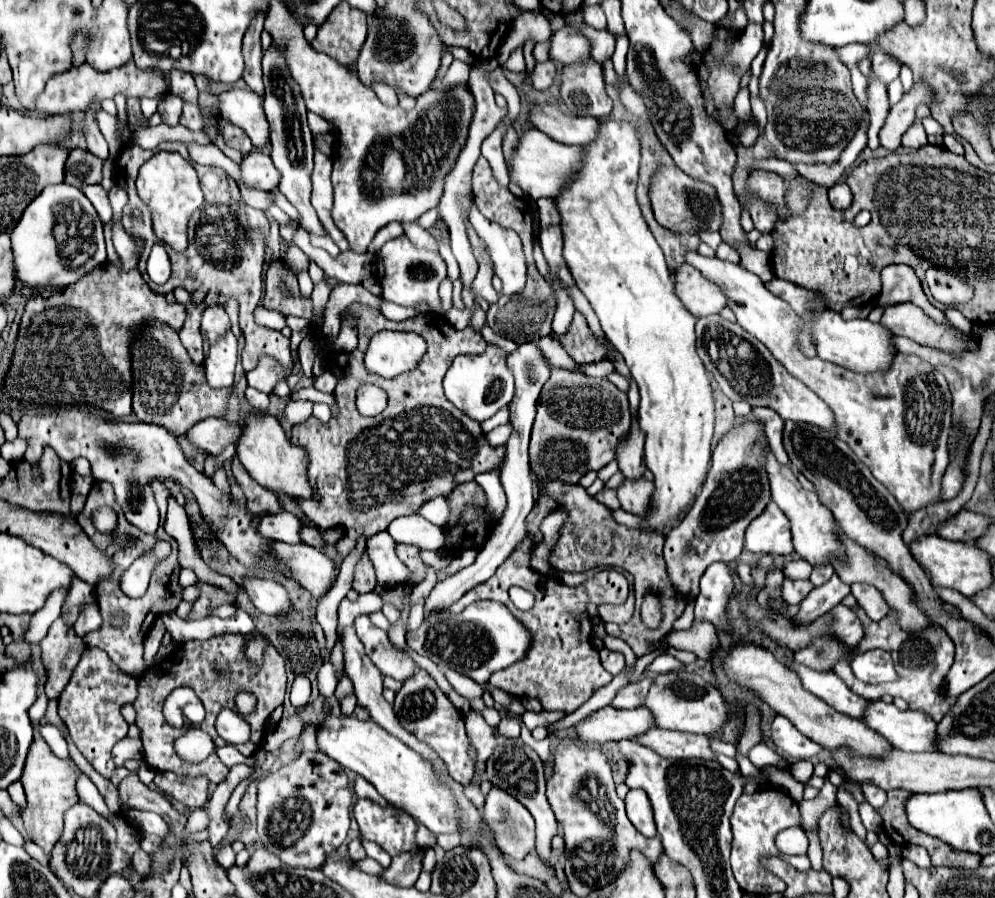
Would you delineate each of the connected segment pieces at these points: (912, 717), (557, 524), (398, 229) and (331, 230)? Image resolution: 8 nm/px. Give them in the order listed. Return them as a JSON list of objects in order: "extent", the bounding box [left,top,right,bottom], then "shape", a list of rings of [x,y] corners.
[{"extent":[863,700,937,752],"shape":[[[881,700],[871,702],[863,722],[881,732],[895,748],[903,752],[935,752],[937,722],[919,710],[899,710]]]},{"extent":[541,510,565,548],"shape":[[[555,510],[551,516],[547,516],[545,520],[543,520],[543,524],[541,524],[541,540],[549,546],[551,544],[551,548],[555,546],[555,542],[557,542],[557,536],[559,536],[559,528],[563,526],[563,522],[565,522],[565,510]]]},{"extent":[369,222,404,254],"shape":[[[391,222],[387,224],[377,232],[372,242],[369,244],[369,252],[371,252],[371,254],[375,254],[375,252],[380,250],[387,241],[402,234],[404,234],[404,231],[399,222]]]},{"extent":[311,148,349,252],"shape":[[[315,148],[315,168],[313,168],[313,176],[311,176],[311,180],[313,180],[311,202],[313,202],[313,208],[319,216],[319,220],[325,224],[323,228],[327,230],[327,234],[333,238],[333,242],[339,246],[339,250],[345,252],[345,250],[349,250],[347,238],[335,228],[333,218],[331,218],[331,208],[333,208],[333,190],[331,190],[331,180],[329,180],[331,164],[333,164],[333,160]]]}]

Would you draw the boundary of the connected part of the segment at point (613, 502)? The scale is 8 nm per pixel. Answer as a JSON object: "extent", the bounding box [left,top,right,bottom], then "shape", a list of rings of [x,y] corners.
{"extent":[595,488,621,510],"shape":[[[603,488],[597,496],[595,496],[601,504],[605,504],[607,508],[611,508],[611,510],[617,510],[617,508],[621,508],[621,502],[619,502],[619,498],[617,498],[617,490],[609,490],[609,488]]]}

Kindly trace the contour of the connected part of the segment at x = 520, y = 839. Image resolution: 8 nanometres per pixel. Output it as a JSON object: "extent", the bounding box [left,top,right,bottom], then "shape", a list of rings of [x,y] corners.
{"extent":[485,786,535,860],"shape":[[[497,786],[487,794],[485,822],[497,834],[497,846],[515,860],[535,850],[533,816],[517,798]]]}

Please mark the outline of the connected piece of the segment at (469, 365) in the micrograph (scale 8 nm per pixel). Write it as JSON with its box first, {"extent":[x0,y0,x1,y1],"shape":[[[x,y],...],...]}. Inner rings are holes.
{"extent":[443,346,515,422],"shape":[[[487,346],[487,350],[477,356],[457,356],[443,380],[445,396],[459,410],[463,410],[469,418],[473,418],[477,422],[491,418],[497,410],[505,408],[511,402],[513,392],[515,392],[513,376],[507,370],[505,358],[507,358],[507,354],[497,346]]]}

